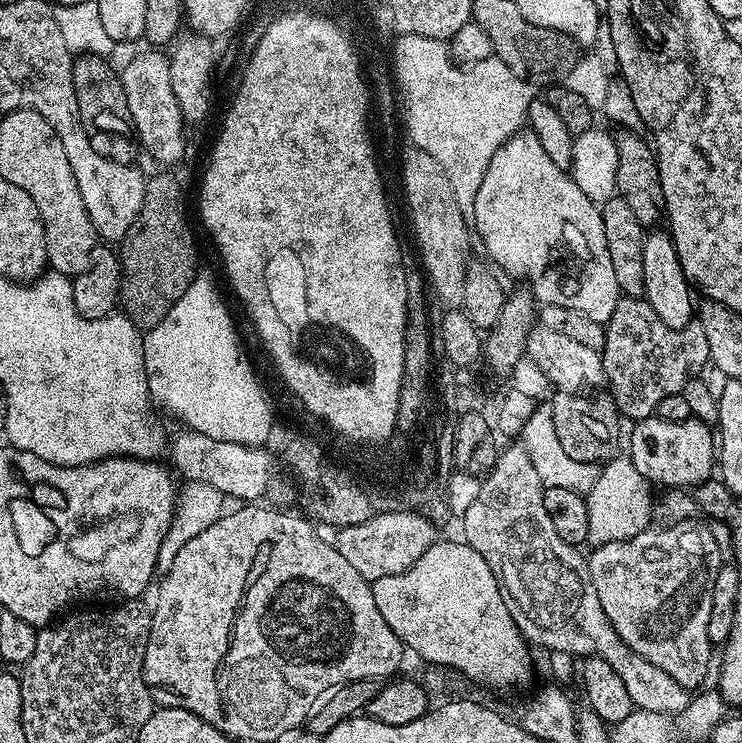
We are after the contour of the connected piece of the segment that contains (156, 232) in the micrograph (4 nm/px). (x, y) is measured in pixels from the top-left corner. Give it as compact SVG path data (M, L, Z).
M160 170L157 176L149 175L144 186L144 201L138 218L130 226L128 233L118 244L118 255L120 257L120 270L122 280L120 286L119 307L123 315L132 321L135 328L141 333L148 333L178 302L180 295L186 291L198 275L196 269L196 242L192 236L192 228L188 225L188 212L184 209L184 192L180 184L171 176L171 171Z

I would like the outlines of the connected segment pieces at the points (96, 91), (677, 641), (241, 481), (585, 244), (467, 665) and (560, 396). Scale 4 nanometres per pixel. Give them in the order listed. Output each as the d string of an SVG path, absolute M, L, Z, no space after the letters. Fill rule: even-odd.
M81 55L72 66L74 94L78 102L81 125L89 133L94 150L99 156L107 156L120 164L133 159L134 129L130 118L130 106L126 106L126 90L121 73L108 65L102 56Z
M691 519L669 523L669 528L651 526L625 541L593 547L587 557L598 602L618 630L618 638L689 690L701 687L708 667L714 664L714 646L706 629L710 594L714 594L714 578L722 563L715 534L696 523Z
M183 430L183 431L184 432L180 432L177 434L176 441L174 441L173 444L171 441L170 452L172 448L172 464L173 465L171 464L171 467L175 469L177 473L179 473L178 471L180 471L181 474L184 475L183 479L185 481L193 480L194 482L206 482L206 486L214 486L216 487L216 489L222 490L222 494L224 495L224 497L232 499L232 496L233 496L234 499L240 500L236 502L263 501L260 499L262 499L263 496L266 495L267 492L270 491L271 488L274 487L275 484L279 482L281 465L278 463L278 460L277 460L278 465L276 465L276 460L274 457L271 456L270 453L267 452L269 450L267 447L261 446L259 448L247 448L246 446L242 446L241 444L235 444L234 442L222 442L221 440L215 440L214 438L210 438L209 436L207 436L206 434L202 434L201 432L194 432L191 430Z
M531 130L515 132L490 158L470 220L488 251L487 259L493 265L521 264L520 272L541 305L566 306L607 325L622 293L606 250L600 208L542 150Z
M438 540L435 544L432 544L430 550L426 550L422 557L418 558L418 561L414 566L406 569L402 574L387 575L383 578L378 578L371 581L372 593L374 594L374 602L377 603L378 610L381 611L382 618L385 619L386 624L390 626L398 639L405 644L405 647L412 653L412 651L426 660L426 664L433 667L442 667L446 670L452 668L458 670L466 677L486 686L496 688L498 690L508 690L510 688L516 688L518 686L524 686L532 678L532 658L530 656L531 647L527 640L521 634L517 628L517 624L514 623L512 616L509 614L509 608L505 604L504 594L500 589L500 584L497 582L497 578L490 569L489 563L483 558L482 554L474 550L473 547L464 543L462 540L454 542L448 540Z
M557 391L556 397L550 401L553 410L555 433L558 434L559 445L566 454L575 461L603 465L621 451L620 424L622 417L613 402L611 395L573 394Z

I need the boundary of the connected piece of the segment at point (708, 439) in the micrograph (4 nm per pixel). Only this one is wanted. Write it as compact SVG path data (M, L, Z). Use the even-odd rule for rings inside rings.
M659 418L638 420L631 425L632 437L627 437L626 452L649 484L665 484L668 490L688 490L713 479L718 464L718 440L713 429L701 420L666 422Z

